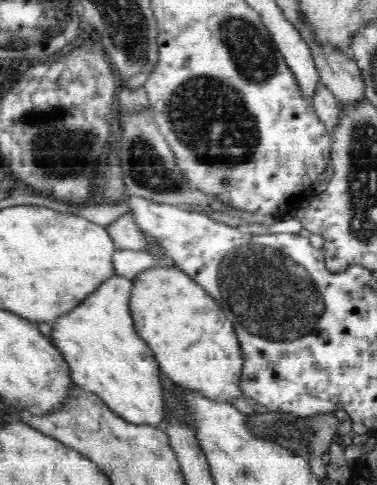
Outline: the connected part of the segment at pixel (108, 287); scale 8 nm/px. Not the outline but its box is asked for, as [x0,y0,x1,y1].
[52,274,164,428]

